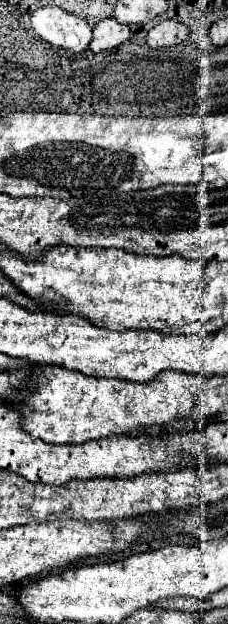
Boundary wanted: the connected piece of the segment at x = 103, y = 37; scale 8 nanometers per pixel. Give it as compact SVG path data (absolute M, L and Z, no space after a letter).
M106 18L94 26L94 34L92 34L92 42L90 42L88 50L92 50L92 52L110 50L110 48L116 48L116 46L128 42L130 36L132 36L132 32L128 26L118 24L112 18Z

